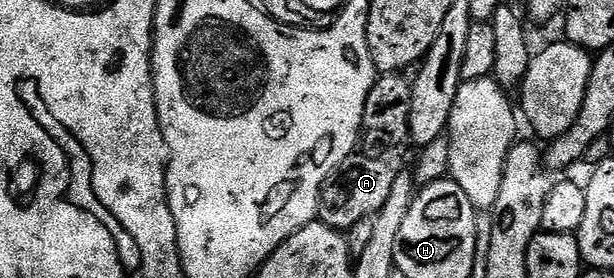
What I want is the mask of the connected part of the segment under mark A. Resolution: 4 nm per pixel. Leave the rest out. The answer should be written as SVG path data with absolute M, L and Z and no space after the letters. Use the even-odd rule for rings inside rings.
M400 73L378 74L376 78L363 99L361 138L357 140L357 148L330 175L317 202L317 219L342 233L359 225L359 221L373 219L383 209L387 197L391 197L395 177L406 170L405 154L411 148L409 118L413 85L405 82Z

